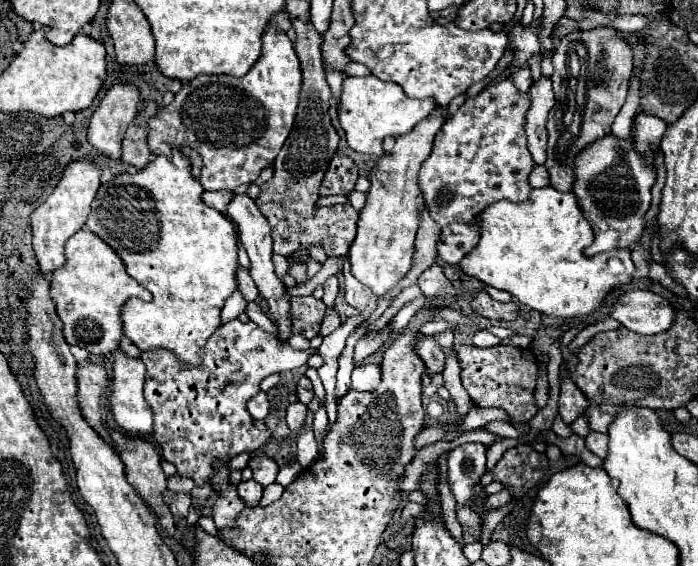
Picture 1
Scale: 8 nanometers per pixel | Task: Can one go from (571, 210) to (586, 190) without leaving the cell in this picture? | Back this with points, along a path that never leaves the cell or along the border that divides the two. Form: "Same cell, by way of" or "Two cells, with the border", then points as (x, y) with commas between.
Two cells, with the border (573, 192), (580, 201), (585, 217), (594, 227), (595, 240), (593, 244), (590, 244), (588, 250), (585, 251), (585, 255), (593, 256), (608, 251)

